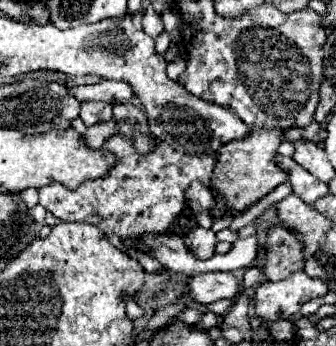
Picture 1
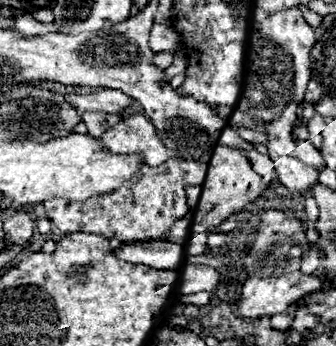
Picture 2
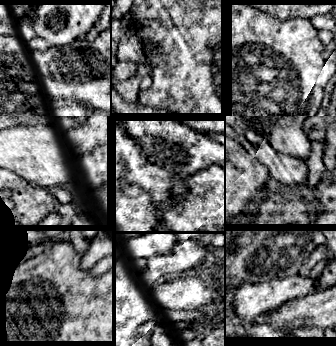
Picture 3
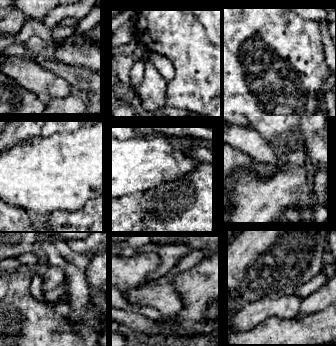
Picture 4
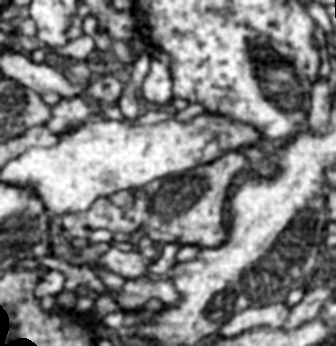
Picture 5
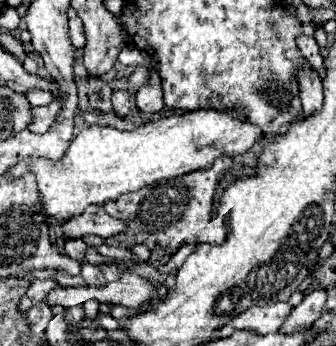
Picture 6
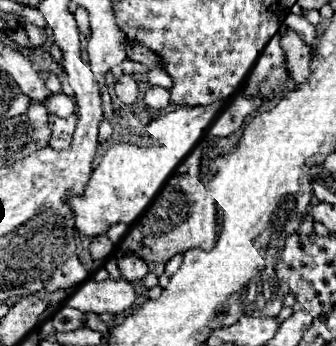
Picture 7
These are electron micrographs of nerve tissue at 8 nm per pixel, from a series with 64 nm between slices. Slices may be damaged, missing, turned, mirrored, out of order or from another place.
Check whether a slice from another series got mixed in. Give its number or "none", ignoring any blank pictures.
none

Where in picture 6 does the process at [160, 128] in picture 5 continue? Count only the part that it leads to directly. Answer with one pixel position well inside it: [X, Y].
[103, 162]

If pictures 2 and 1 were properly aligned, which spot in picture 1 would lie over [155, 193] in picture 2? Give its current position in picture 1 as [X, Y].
[149, 185]

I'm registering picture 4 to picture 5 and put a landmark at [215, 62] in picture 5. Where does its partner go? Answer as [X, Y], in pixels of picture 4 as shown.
[211, 72]

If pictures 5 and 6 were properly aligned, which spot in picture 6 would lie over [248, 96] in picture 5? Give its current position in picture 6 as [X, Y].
[241, 100]

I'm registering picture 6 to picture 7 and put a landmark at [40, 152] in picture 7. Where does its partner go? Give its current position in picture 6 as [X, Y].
[13, 137]

